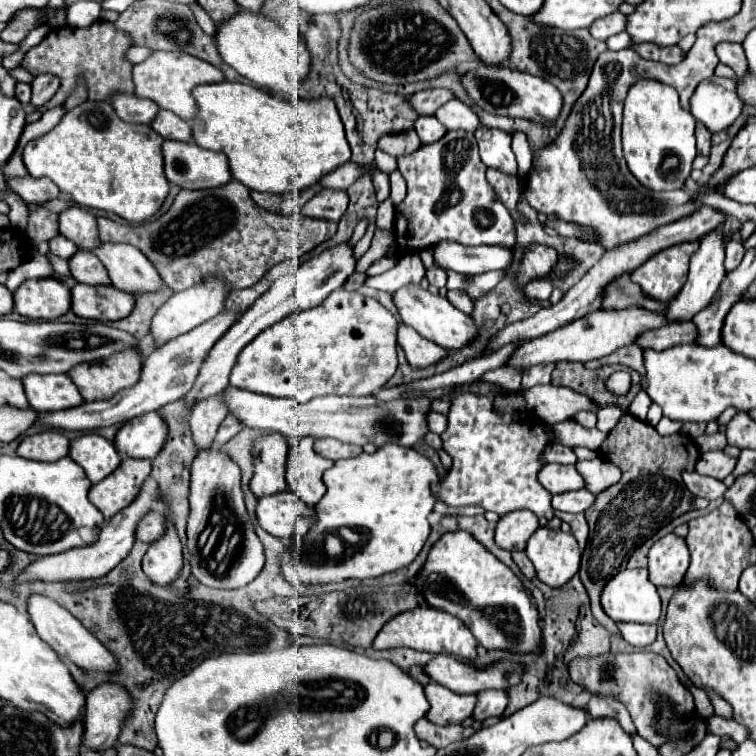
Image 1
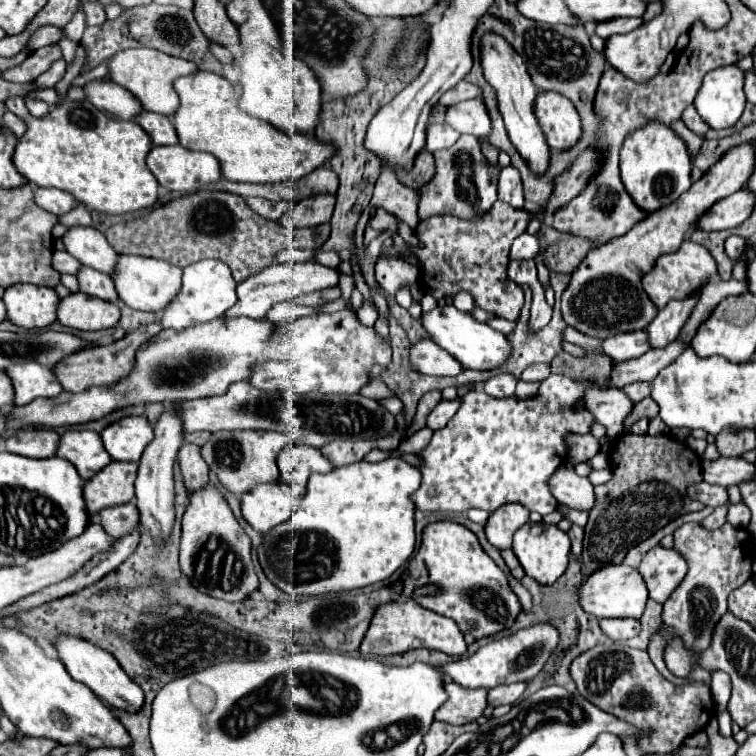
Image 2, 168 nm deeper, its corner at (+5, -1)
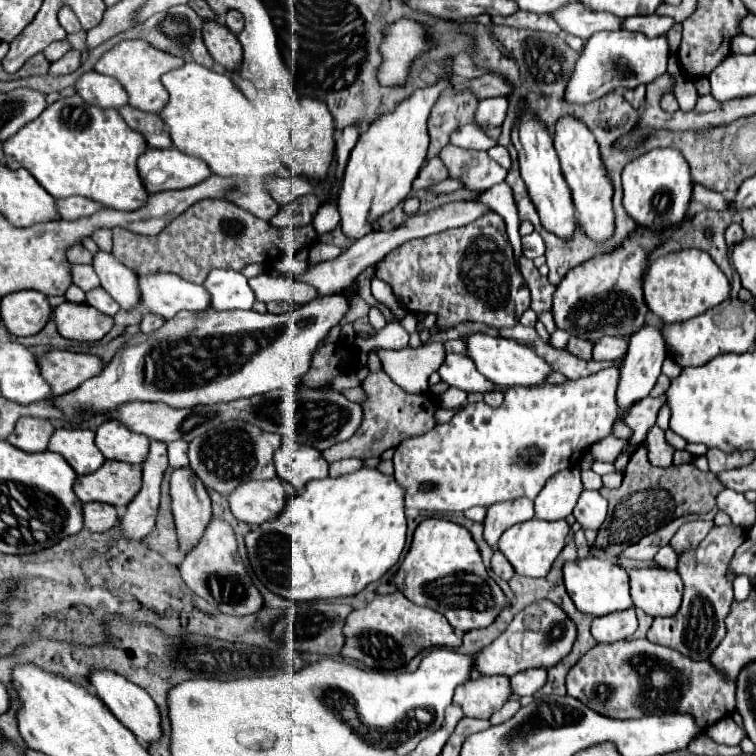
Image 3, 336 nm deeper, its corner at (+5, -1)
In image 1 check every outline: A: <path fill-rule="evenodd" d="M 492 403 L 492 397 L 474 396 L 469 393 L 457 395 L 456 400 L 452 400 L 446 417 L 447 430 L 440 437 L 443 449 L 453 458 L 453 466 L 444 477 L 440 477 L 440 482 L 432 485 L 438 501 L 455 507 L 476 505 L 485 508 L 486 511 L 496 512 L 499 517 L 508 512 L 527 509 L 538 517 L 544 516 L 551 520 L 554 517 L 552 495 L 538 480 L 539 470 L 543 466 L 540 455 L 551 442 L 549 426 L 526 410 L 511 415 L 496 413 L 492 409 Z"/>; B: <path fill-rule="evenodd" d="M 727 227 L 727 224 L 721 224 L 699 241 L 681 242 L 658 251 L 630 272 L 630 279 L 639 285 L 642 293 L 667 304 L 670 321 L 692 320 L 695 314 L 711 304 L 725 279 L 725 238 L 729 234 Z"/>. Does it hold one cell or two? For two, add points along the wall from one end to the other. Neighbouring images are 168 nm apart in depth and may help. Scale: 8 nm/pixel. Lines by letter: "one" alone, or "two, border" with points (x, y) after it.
A: one
B: two, border (699, 241), (698, 247), (689, 258), (686, 280), (667, 304)

